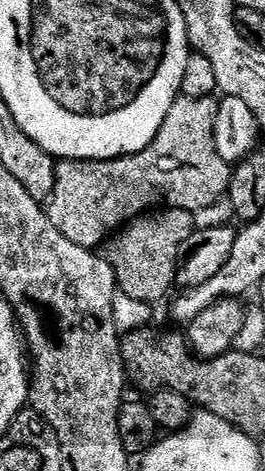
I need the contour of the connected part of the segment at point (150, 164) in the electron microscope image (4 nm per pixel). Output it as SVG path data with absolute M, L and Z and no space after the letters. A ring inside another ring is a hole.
M181 95L171 105L159 133L139 153L120 155L118 159L62 159L56 164L54 193L47 214L49 219L75 245L90 249L102 246L126 223L144 215L146 211L178 207L184 211L200 213L226 198L229 189L231 163L217 146L219 103L216 98L192 99Z

